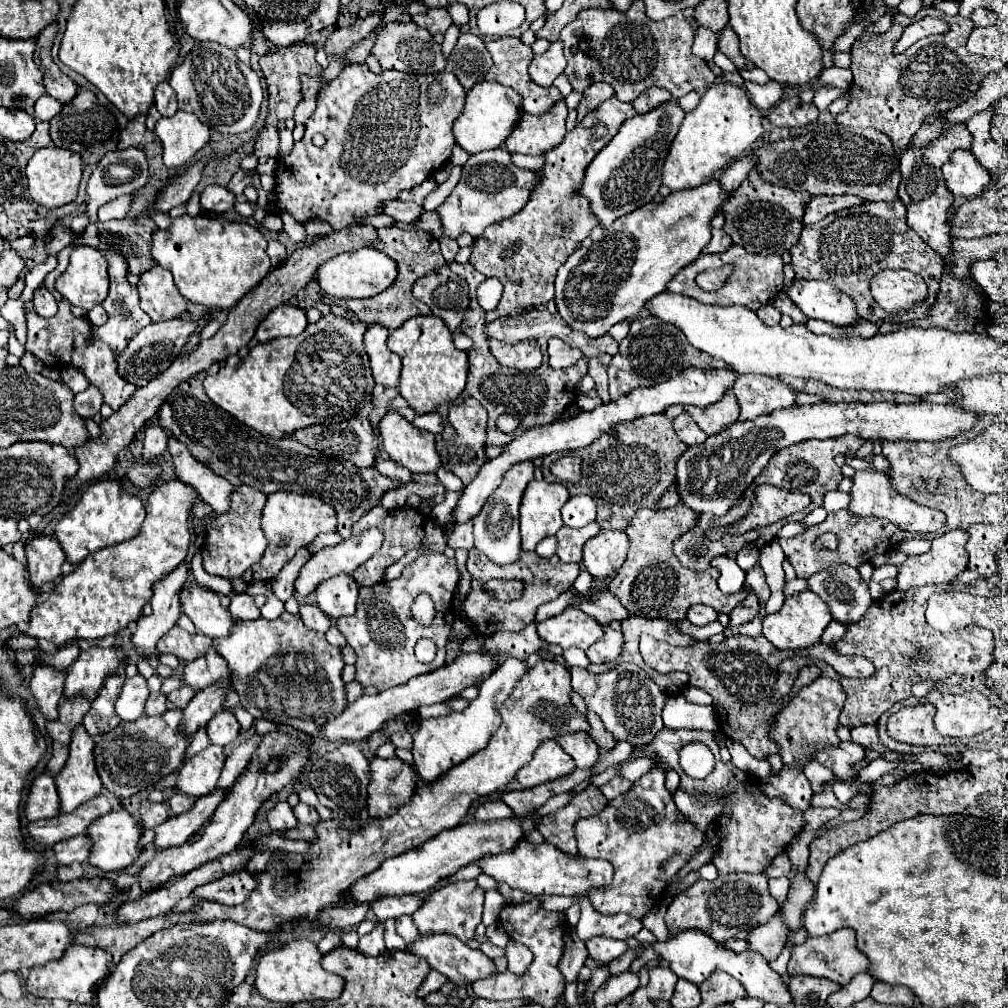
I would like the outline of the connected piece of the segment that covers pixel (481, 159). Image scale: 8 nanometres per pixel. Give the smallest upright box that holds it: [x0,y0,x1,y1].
[437,148,537,238]

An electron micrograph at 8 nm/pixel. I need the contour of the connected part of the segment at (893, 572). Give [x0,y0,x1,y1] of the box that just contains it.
[871,566,897,582]

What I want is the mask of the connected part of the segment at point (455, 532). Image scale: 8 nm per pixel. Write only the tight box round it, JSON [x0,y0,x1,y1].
[449,524,473,548]

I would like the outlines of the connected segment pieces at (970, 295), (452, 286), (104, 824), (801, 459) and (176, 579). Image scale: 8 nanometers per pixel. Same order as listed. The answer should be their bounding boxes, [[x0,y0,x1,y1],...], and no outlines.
[[909,236,995,334],[413,266,469,330],[85,810,139,872],[751,436,863,510],[131,564,189,658]]

